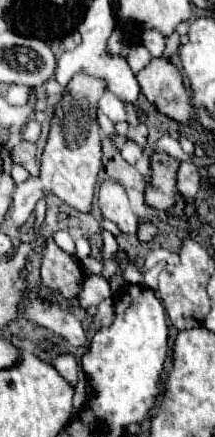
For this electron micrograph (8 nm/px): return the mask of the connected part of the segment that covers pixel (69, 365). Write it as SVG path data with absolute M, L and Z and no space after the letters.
M64 353L64 355L54 357L54 367L64 377L64 381L68 385L76 387L76 383L78 383L78 363L76 363L76 359L72 355Z

